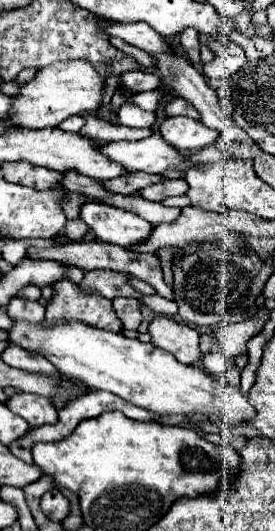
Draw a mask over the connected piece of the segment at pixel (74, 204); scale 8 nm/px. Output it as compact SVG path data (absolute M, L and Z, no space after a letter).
M66 193L66 201L62 203L62 209L66 209L68 219L78 219L80 215L80 205L94 201L90 197L82 197L82 193Z

